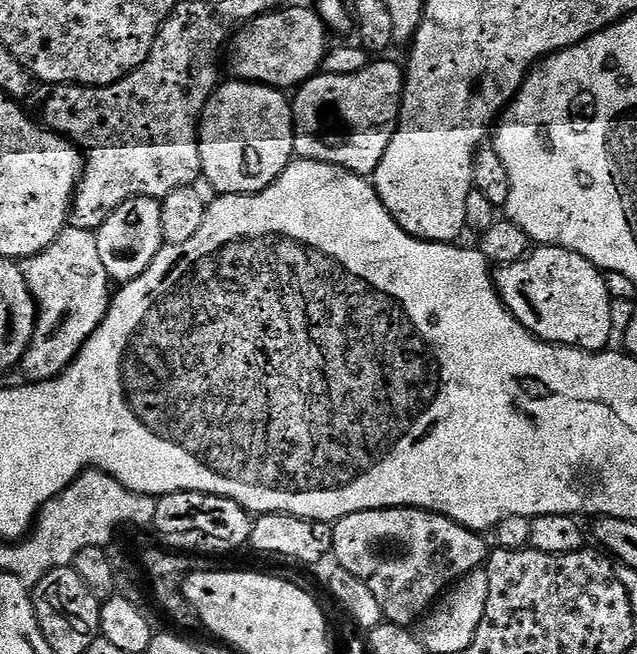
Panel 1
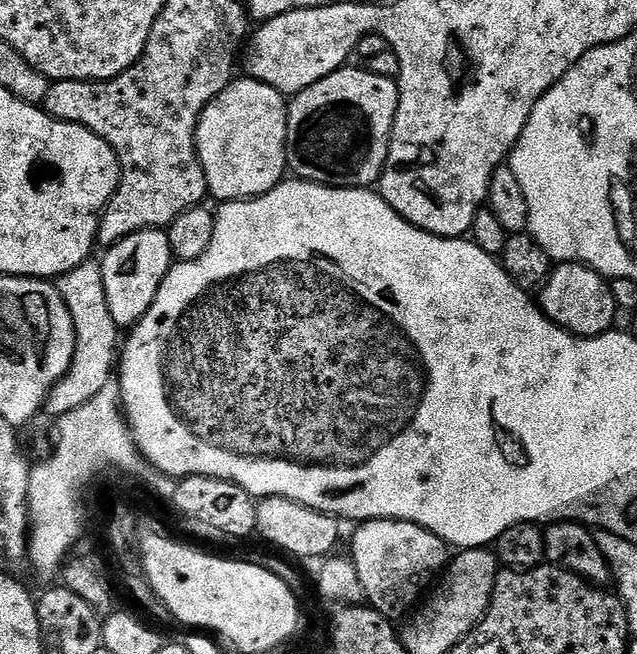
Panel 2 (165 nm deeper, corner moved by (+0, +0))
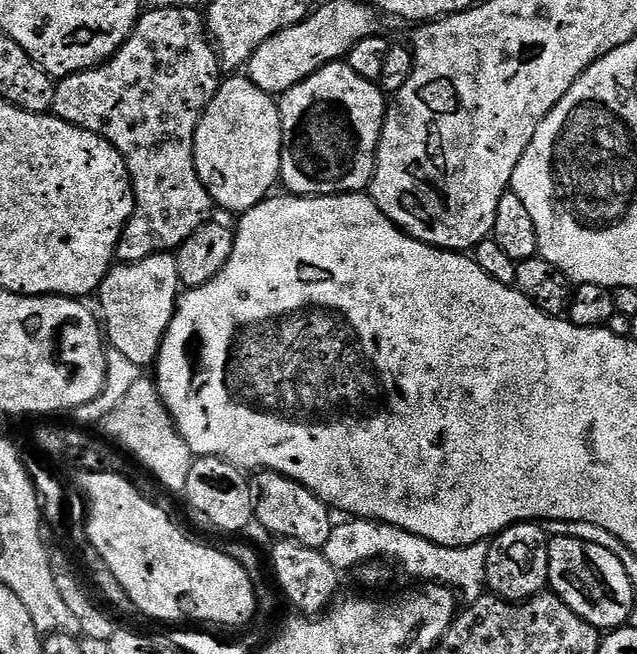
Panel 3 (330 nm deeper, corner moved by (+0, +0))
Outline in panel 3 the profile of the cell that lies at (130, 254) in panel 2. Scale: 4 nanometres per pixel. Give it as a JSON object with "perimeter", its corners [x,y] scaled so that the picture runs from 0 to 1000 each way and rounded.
{"perimeter":[[[251,382],[214,396],[220,398],[209,404],[184,402],[170,411],[154,442],[155,482],[166,503],[168,524],[174,531],[198,541],[207,557],[239,560],[250,546],[257,512],[276,479],[276,462],[284,451],[286,436],[279,425],[275,390]]]}

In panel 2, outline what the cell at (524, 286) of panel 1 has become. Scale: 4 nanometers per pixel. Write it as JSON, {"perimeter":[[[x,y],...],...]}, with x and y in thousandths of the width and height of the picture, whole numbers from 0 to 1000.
{"perimeter":[[[874,402],[852,440],[846,442],[845,463],[856,486],[912,517],[956,506],[969,472],[959,433],[918,404]]]}

